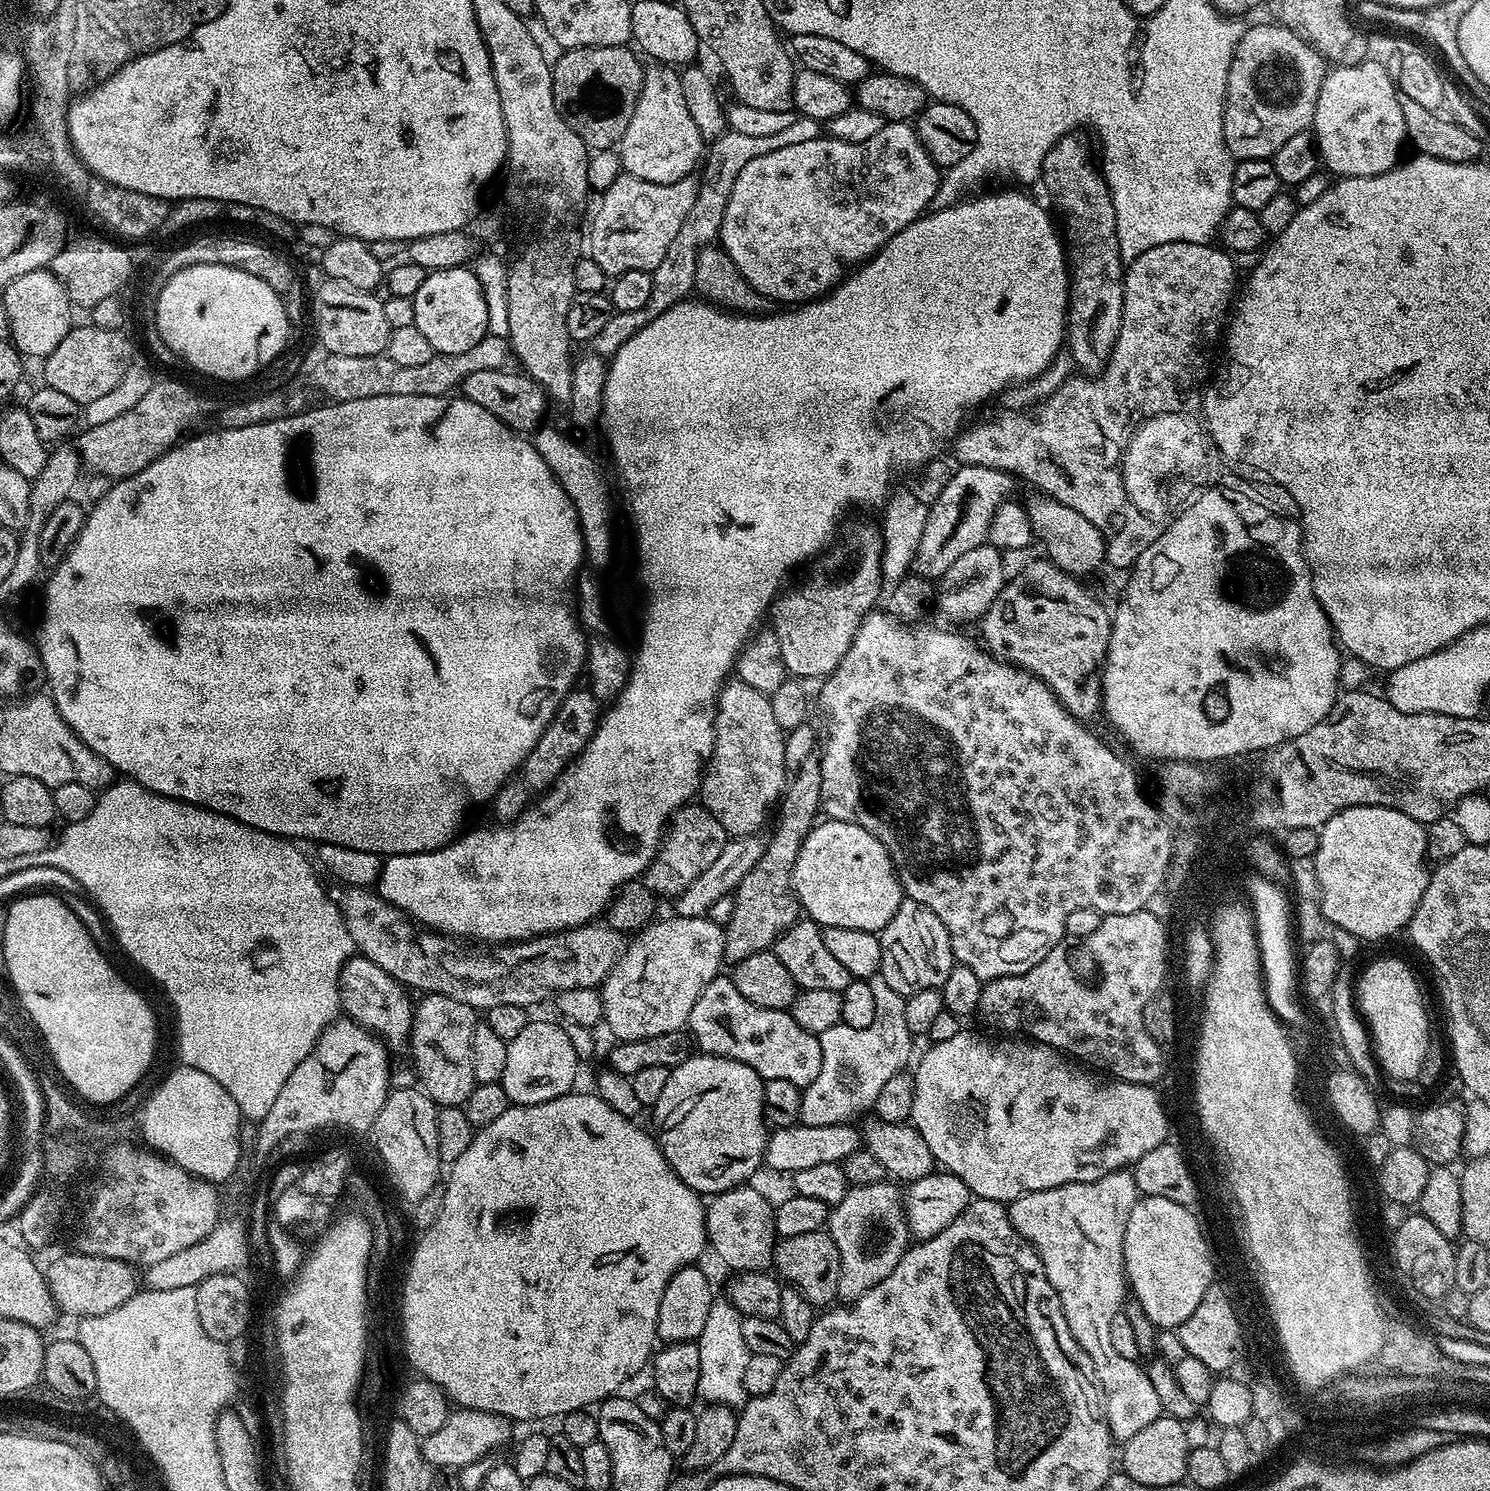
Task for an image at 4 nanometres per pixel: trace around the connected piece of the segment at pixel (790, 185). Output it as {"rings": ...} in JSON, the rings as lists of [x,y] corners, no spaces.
{"rings":[[[885,122],[878,134],[864,142],[821,138],[810,142],[798,142],[798,146],[782,146],[782,150],[774,150],[774,154],[762,154],[762,158],[754,158],[746,162],[746,166],[742,166],[742,174],[738,174],[734,190],[730,190],[730,198],[726,202],[726,214],[722,218],[718,244],[730,258],[730,262],[734,262],[734,266],[740,271],[740,277],[753,292],[761,297],[769,296],[772,300],[785,300],[785,305],[795,306],[831,292],[849,272],[874,256],[879,248],[886,246],[886,242],[890,242],[894,234],[898,234],[905,226],[925,215],[936,199],[941,179],[941,169],[922,146],[915,127],[908,122]]]}

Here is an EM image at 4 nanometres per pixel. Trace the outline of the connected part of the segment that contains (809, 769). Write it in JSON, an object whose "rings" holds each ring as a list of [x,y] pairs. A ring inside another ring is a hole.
{"rings":[[[814,751],[796,772],[791,773],[786,787],[778,801],[780,821],[767,837],[764,853],[754,870],[742,878],[734,893],[734,914],[724,928],[724,960],[735,962],[750,958],[750,954],[769,951],[776,940],[790,925],[801,919],[802,909],[796,892],[792,889],[792,871],[798,862],[802,842],[814,827],[814,821],[821,811],[822,766],[820,752]],[[813,819],[813,820],[812,820]]]}

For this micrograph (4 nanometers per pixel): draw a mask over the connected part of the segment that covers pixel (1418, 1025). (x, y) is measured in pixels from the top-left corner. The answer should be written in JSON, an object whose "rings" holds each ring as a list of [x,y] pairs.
{"rings":[[[1376,960],[1361,976],[1359,973],[1354,992],[1383,1075],[1415,1081],[1430,1041],[1428,1012],[1415,974],[1400,960]]]}

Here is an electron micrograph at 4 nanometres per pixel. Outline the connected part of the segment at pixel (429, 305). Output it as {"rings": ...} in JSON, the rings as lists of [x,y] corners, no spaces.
{"rings":[[[463,266],[429,271],[422,286],[419,286],[417,292],[411,297],[414,302],[414,324],[418,326],[418,330],[422,330],[422,335],[429,340],[433,353],[442,356],[462,354],[462,350],[470,350],[470,346],[478,346],[478,342],[482,342],[482,338],[489,335],[486,298],[476,273],[471,267]]]}

